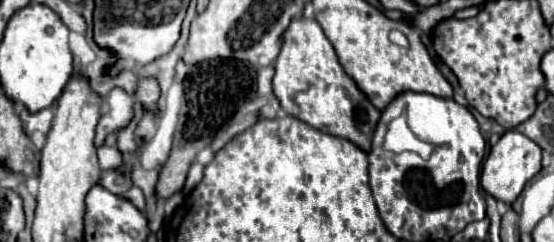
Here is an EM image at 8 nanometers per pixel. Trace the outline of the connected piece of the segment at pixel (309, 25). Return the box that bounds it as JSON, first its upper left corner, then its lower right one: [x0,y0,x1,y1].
[274,16,380,152]

